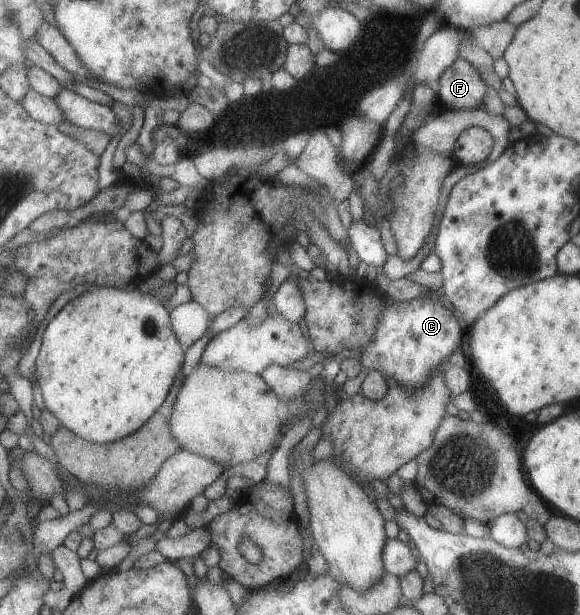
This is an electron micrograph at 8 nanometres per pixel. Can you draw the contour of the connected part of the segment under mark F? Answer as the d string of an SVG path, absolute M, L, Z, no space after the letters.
M461 57L447 65L438 79L437 102L441 110L469 110L482 106L487 85L477 69Z

